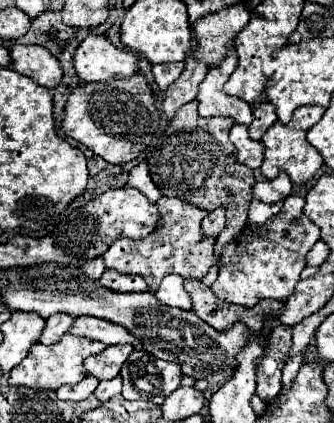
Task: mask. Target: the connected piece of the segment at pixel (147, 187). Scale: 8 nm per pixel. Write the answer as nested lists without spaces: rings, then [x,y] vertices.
[[[141,162],[139,166],[135,166],[135,168],[131,170],[127,186],[141,190],[151,202],[157,202],[157,200],[161,198],[161,192],[159,192],[157,186],[153,184],[153,180],[151,180],[151,176],[149,176],[149,170],[147,170],[147,164],[145,164],[145,162]]]

